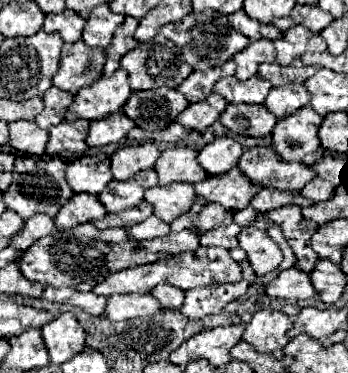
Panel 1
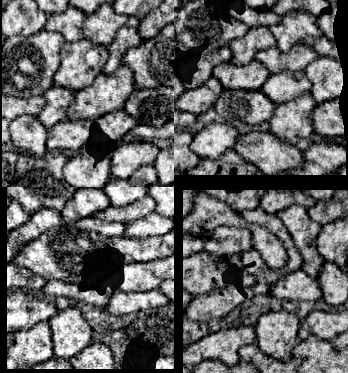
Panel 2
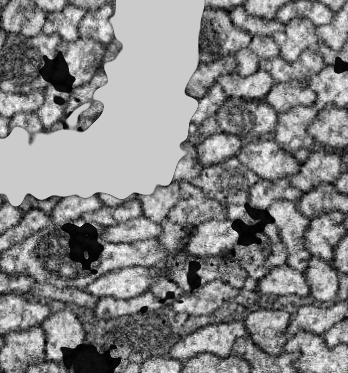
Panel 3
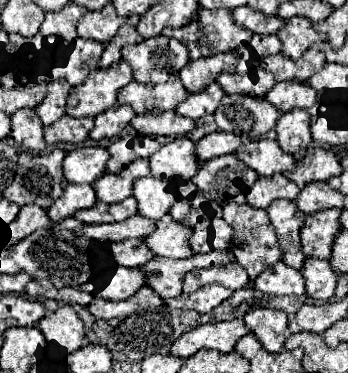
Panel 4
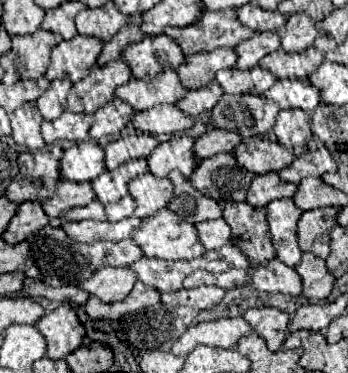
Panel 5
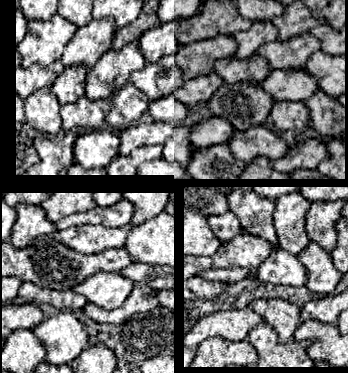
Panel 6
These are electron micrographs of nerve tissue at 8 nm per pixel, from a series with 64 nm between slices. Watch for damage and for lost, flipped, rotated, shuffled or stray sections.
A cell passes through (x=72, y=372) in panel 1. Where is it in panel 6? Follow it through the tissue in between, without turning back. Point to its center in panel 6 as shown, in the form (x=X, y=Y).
(x=98, y=362)

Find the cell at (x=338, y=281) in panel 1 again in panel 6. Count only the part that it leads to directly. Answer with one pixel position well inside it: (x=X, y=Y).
(x=322, y=278)

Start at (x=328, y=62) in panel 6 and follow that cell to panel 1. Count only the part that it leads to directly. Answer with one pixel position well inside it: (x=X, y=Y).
(x=331, y=92)

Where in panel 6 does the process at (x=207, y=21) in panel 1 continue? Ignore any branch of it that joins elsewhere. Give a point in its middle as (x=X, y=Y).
(x=221, y=17)

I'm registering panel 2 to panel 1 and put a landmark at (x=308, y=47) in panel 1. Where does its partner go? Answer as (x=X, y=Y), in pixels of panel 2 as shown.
(x=305, y=35)

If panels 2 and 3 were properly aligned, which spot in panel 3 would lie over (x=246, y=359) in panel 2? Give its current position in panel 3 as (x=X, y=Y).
(x=237, y=356)

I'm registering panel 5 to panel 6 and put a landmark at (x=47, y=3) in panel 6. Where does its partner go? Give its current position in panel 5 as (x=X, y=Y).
(x=31, y=15)

